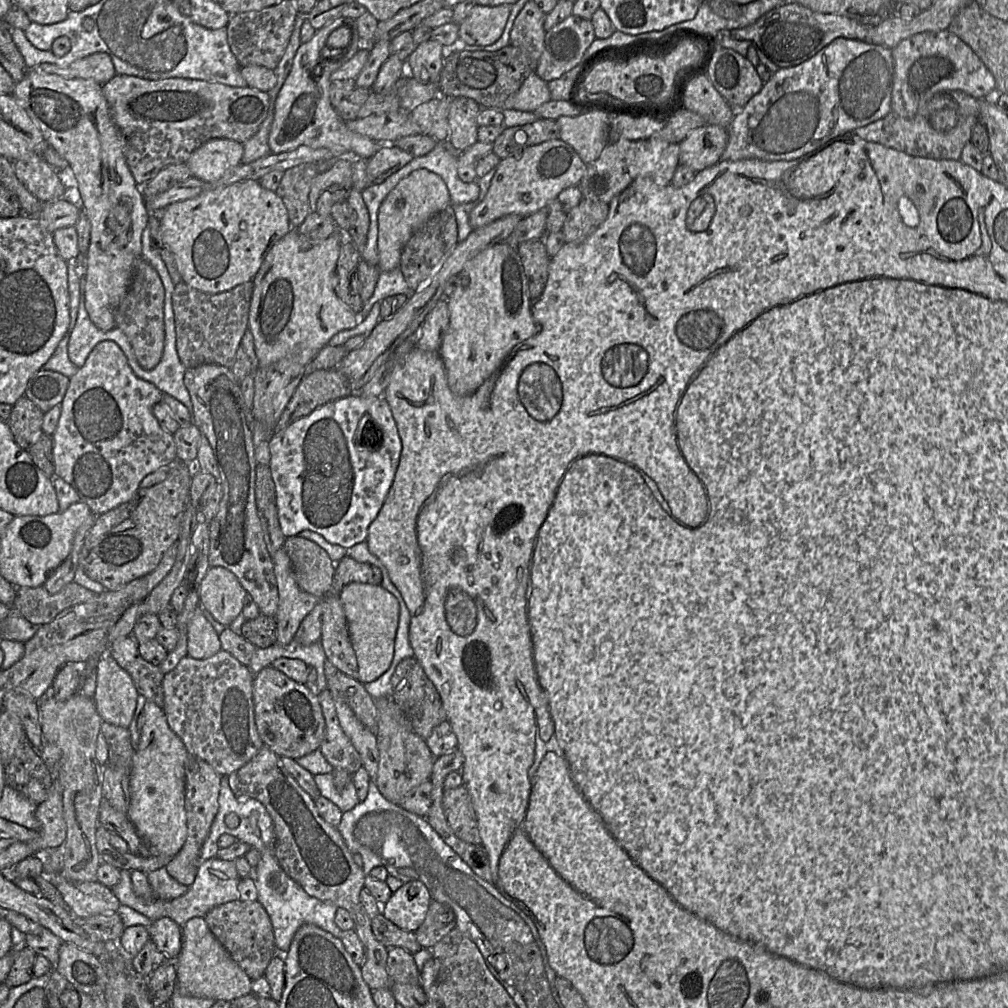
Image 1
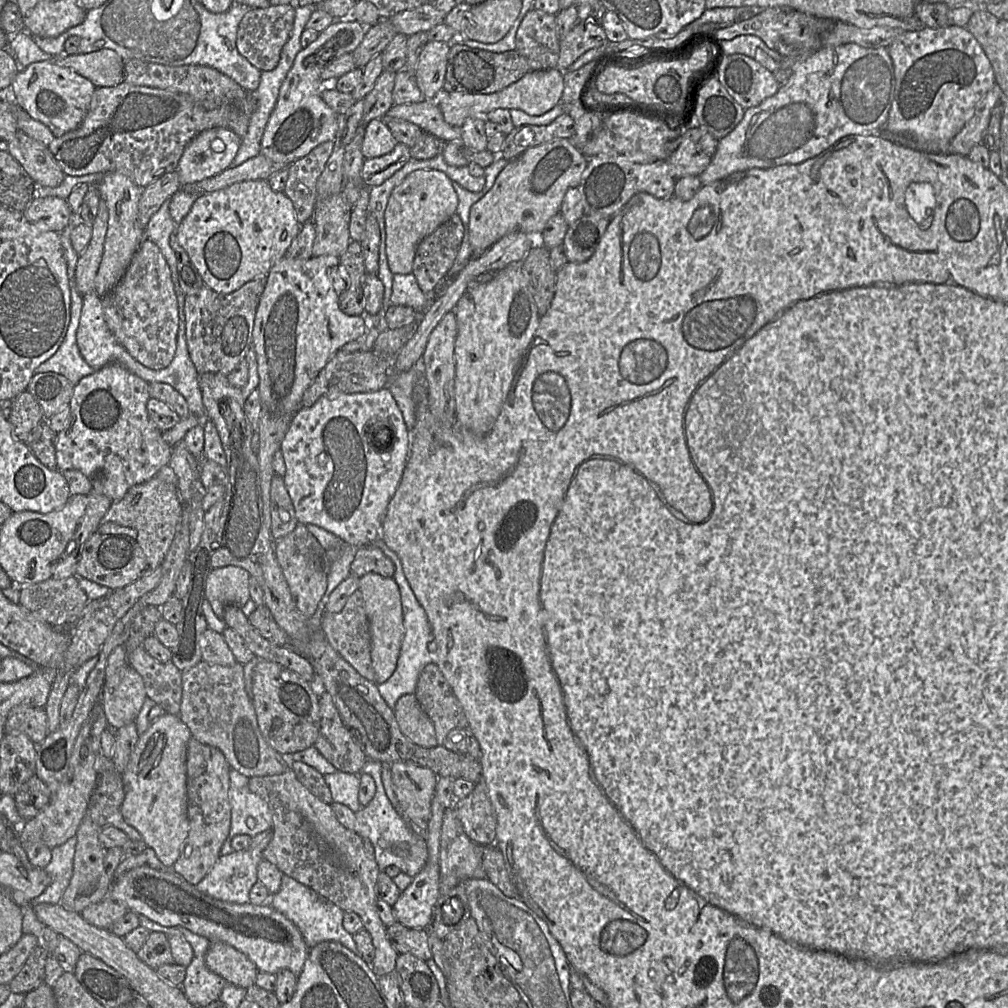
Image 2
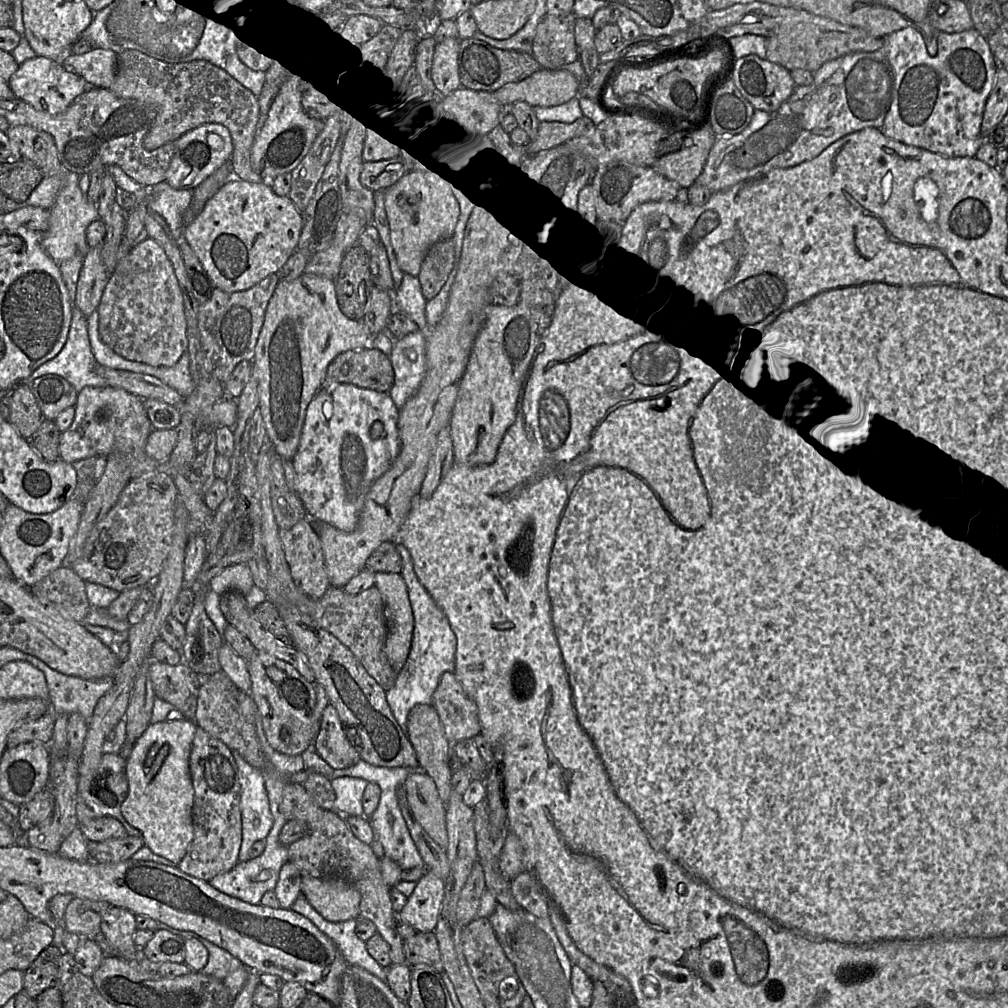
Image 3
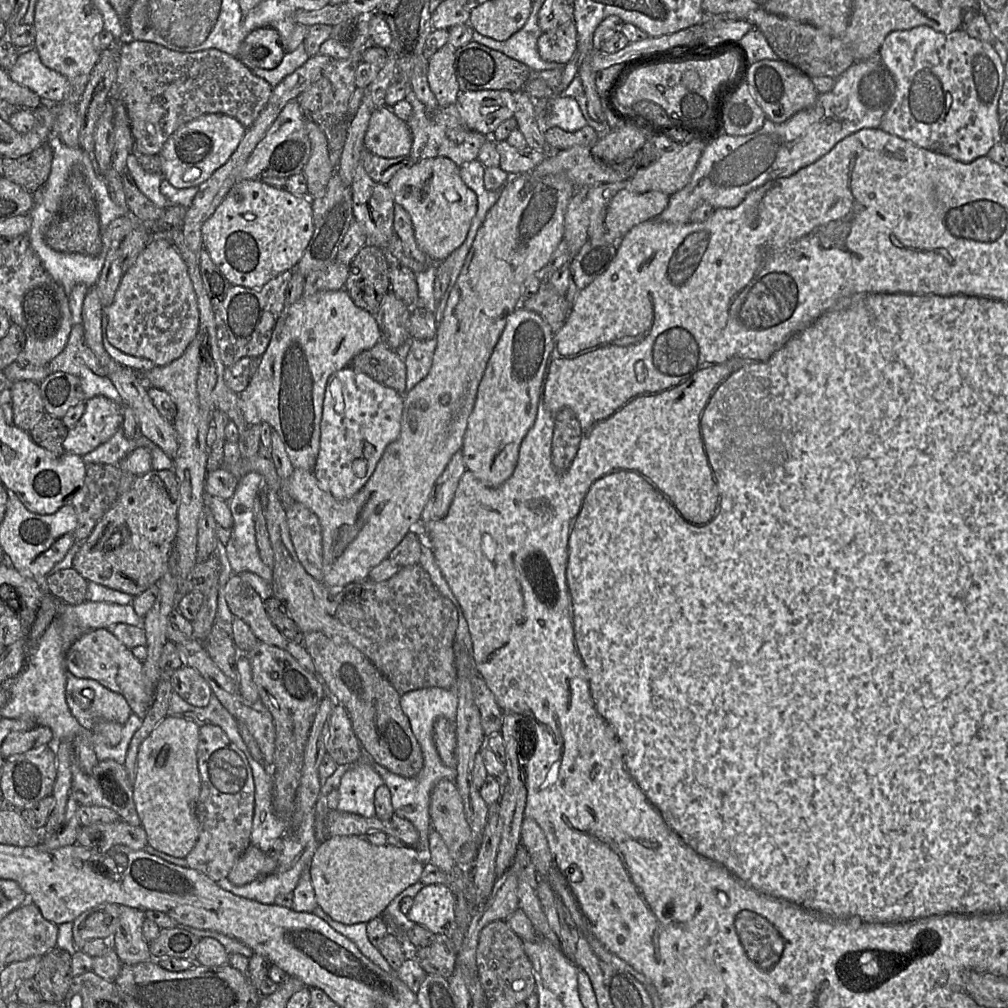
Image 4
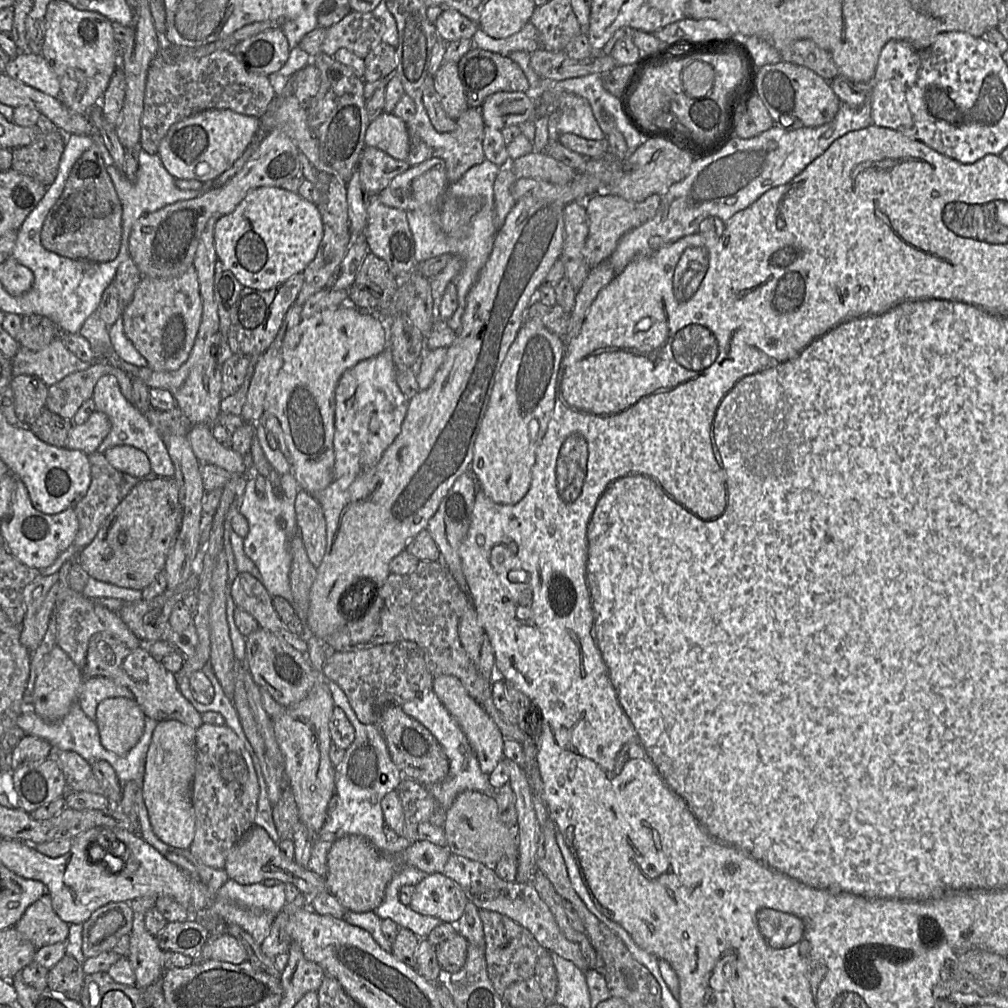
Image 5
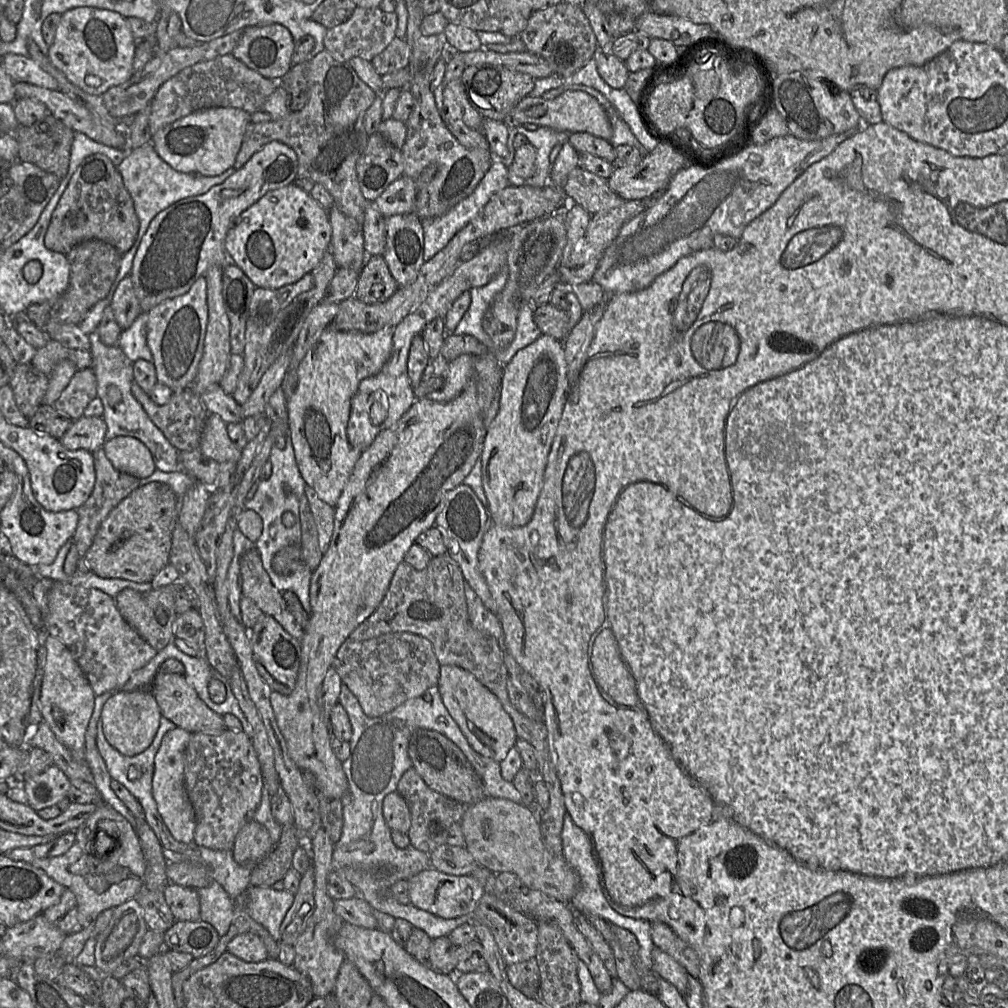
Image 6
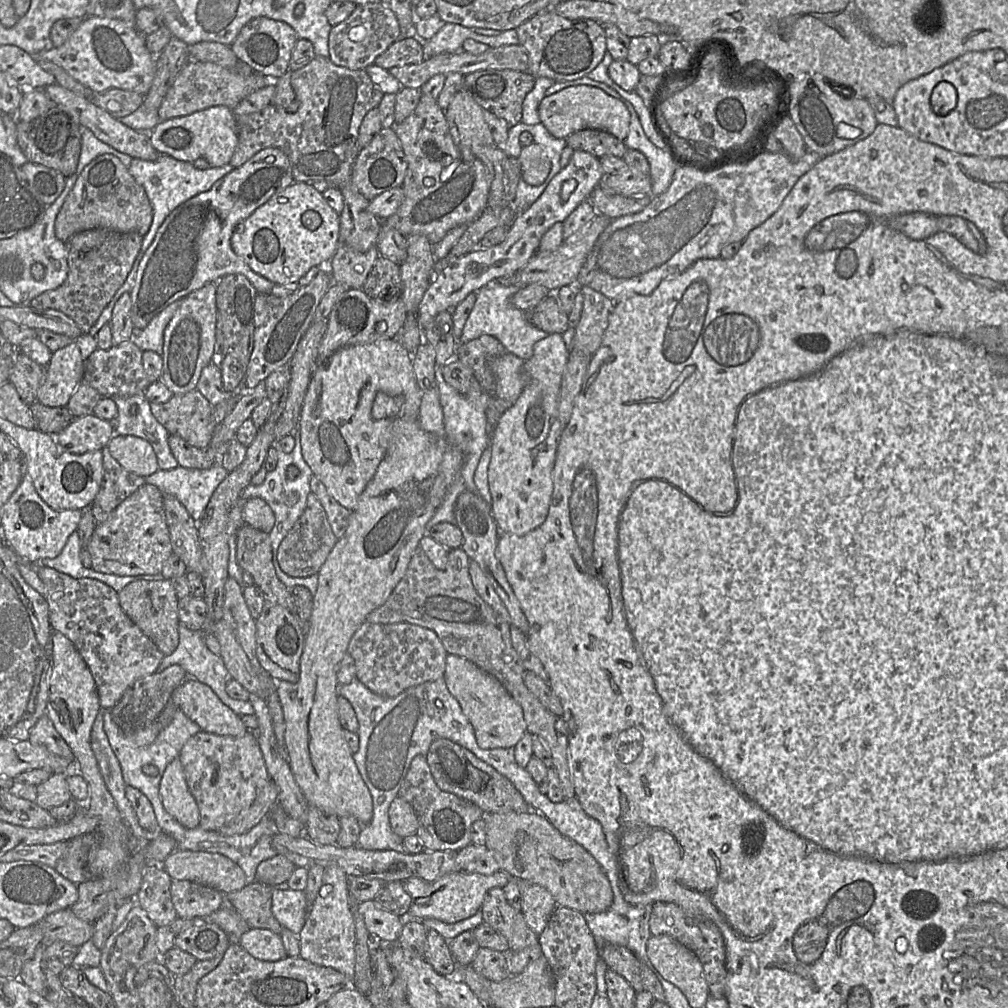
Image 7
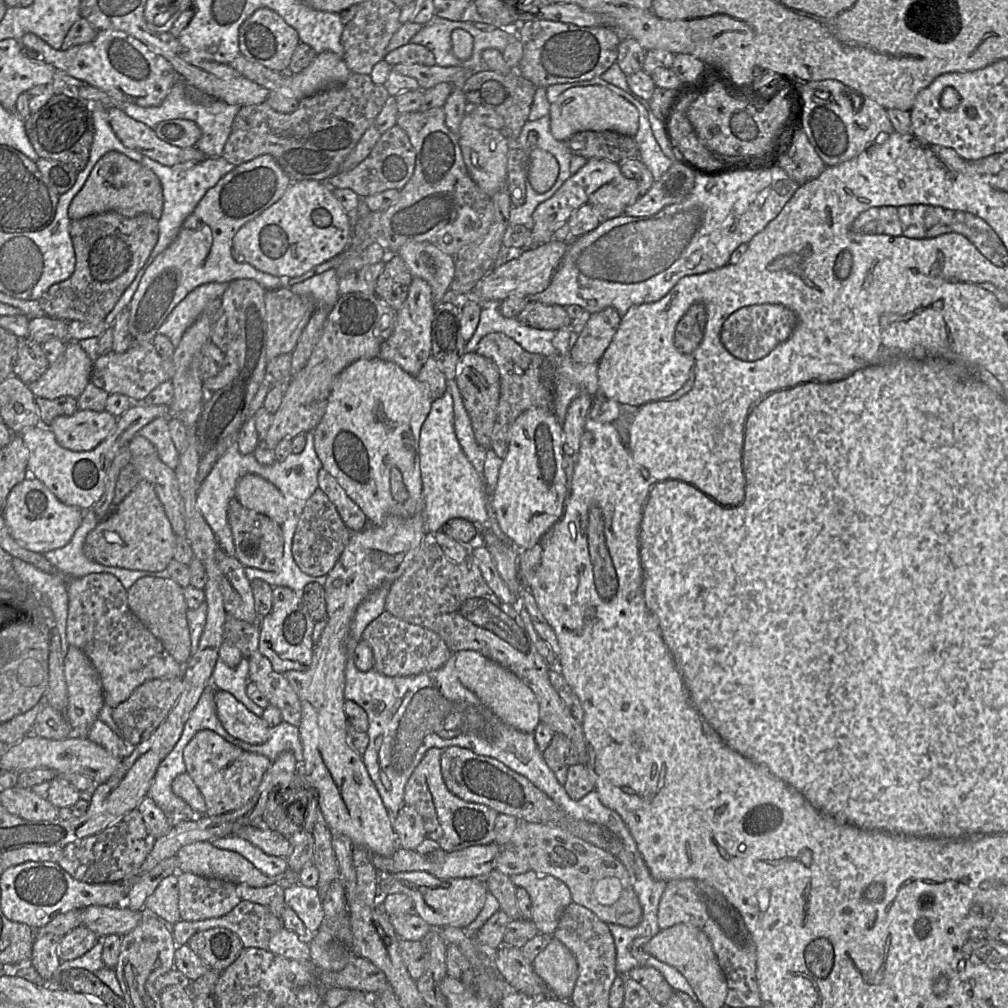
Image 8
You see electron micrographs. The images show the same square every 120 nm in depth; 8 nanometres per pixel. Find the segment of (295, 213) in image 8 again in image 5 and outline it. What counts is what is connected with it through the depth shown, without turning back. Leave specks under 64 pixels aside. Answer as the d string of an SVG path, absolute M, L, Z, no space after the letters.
M278 186L258 187L248 192L235 210L218 218L214 224L214 241L218 259L244 286L270 290L295 274L302 273L315 258L323 238L324 223L317 205L297 192Z

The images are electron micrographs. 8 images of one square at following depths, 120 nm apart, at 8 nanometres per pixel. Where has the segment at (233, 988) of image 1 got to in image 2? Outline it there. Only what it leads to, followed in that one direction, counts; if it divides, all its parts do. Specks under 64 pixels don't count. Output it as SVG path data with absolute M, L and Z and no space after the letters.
M211 941L205 963L227 983L245 989L254 984L258 972L255 964L246 955L221 941Z

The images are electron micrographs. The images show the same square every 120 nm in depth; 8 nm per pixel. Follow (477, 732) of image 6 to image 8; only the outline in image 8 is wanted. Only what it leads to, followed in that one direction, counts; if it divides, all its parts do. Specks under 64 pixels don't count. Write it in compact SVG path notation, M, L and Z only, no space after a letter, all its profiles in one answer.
M460 650L452 654L455 656L455 668L458 678L467 689L472 691L505 724L522 732L534 732L540 722L539 703L534 692L525 682L499 663L492 661L477 651Z

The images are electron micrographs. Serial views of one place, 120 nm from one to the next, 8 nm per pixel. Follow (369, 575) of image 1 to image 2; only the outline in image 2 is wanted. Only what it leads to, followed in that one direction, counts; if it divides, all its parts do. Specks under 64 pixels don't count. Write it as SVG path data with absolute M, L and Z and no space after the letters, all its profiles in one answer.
M369 544L356 550L350 570L358 578L371 572L393 577L395 565L379 547Z

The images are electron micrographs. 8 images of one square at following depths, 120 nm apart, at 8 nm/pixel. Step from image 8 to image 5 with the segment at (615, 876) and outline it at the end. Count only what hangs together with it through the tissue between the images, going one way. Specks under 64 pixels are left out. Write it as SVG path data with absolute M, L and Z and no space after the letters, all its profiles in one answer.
M467 790L460 793L451 806L444 811L442 827L446 837L446 847L452 855L480 862L494 867L503 856L518 856L518 826L509 827L499 816L494 793Z

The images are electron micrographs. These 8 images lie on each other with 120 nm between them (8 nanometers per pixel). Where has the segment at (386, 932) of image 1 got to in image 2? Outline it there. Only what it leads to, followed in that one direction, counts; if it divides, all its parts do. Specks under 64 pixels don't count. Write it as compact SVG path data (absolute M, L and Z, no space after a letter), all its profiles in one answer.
M397 922L387 927L387 937L399 954L412 954L424 961L433 958L427 929L412 929Z

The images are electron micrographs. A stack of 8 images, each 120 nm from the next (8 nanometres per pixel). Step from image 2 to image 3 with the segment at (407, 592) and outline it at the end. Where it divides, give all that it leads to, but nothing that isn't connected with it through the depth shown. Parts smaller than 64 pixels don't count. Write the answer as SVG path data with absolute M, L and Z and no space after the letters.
M398 545L398 551L402 561L400 574L407 586L414 617L414 628L407 660L398 672L393 687L386 691L386 699L394 717L407 735L406 725L410 710L417 704L431 705L433 693L442 674L454 671L457 640L446 616L419 582L413 569L410 553L402 545Z

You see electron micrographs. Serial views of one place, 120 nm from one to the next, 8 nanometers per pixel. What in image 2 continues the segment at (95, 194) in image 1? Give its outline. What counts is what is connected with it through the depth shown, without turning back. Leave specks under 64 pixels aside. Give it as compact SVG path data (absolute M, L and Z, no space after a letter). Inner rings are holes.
M54 60L35 62L21 68L9 89L10 98L32 118L60 137L77 128L86 116L96 86L75 71L58 66ZM114 171L107 172L96 185L100 199L109 210L108 228L104 242L103 256L95 278L94 292L101 298L110 292L124 276L131 260L145 238L145 230L139 223L138 205L142 193L139 187L128 176Z

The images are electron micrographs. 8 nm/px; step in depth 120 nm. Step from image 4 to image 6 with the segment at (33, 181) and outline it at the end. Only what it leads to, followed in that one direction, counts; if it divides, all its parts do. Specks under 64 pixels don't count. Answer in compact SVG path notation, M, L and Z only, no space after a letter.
M47 114L31 126L19 126L14 135L18 143L17 161L33 164L63 179L69 168L74 131L52 114Z

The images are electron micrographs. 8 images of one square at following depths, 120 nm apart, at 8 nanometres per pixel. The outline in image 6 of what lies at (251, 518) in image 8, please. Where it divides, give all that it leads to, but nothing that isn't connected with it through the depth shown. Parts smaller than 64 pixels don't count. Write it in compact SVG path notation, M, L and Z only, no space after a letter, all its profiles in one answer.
M253 548L244 552L239 565L242 596L254 601L263 614L273 617L288 634L301 641L304 629L287 610L282 592L272 584L258 550Z

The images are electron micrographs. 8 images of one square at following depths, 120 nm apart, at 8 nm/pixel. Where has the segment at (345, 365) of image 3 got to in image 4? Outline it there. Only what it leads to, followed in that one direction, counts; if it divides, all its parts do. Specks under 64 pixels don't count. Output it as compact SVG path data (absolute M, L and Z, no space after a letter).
M382 341L356 355L350 366L377 382L393 388L401 395L406 393L405 362Z

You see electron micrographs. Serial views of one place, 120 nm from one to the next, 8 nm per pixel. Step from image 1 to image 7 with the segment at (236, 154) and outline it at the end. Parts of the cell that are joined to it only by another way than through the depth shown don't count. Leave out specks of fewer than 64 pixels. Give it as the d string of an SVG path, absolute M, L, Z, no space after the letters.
M213 106L187 116L161 121L149 132L149 138L160 155L190 163L203 158L210 167L221 167L229 164L238 143L236 116L226 106Z

